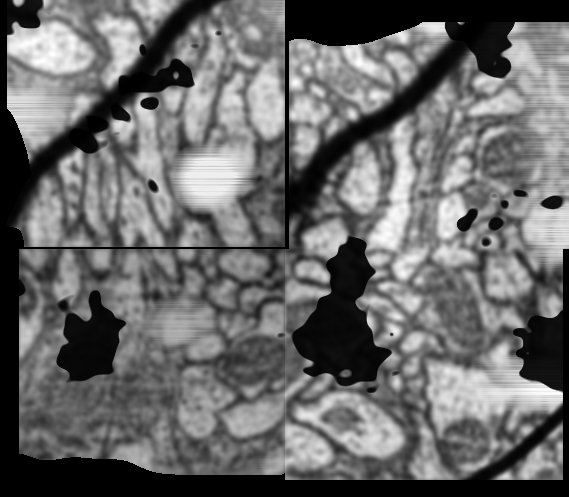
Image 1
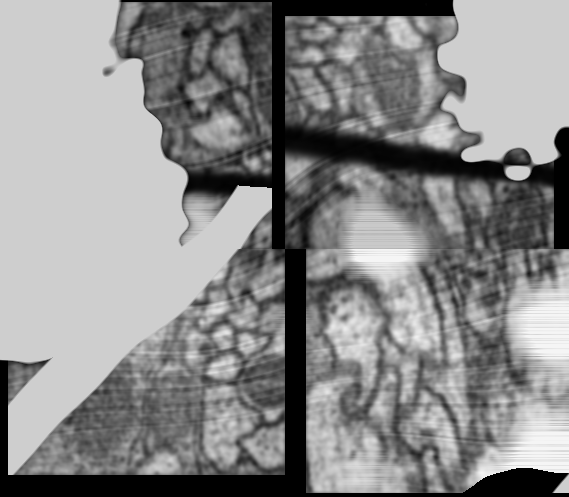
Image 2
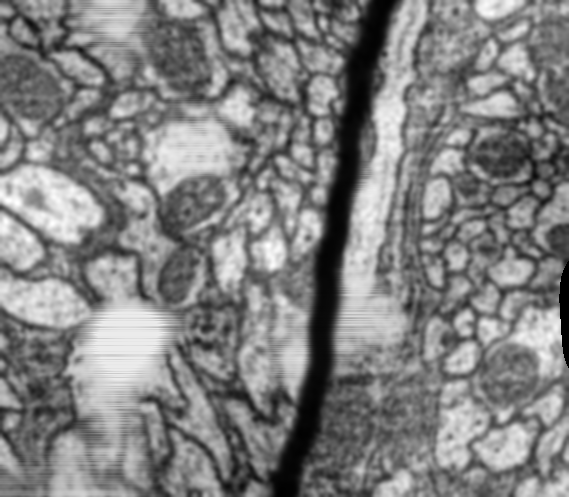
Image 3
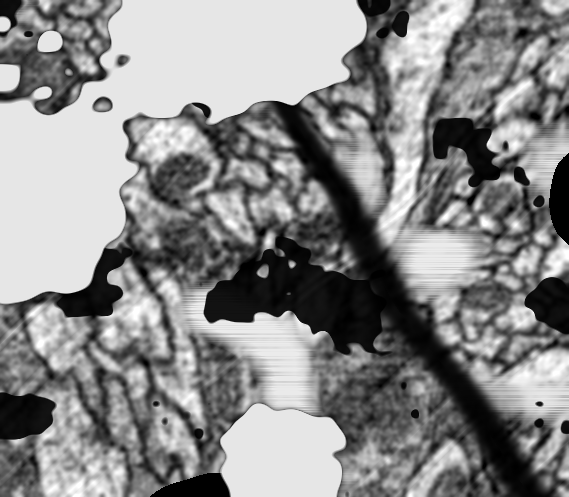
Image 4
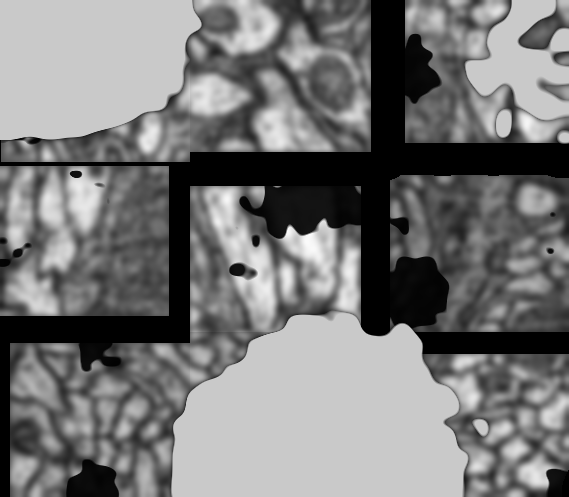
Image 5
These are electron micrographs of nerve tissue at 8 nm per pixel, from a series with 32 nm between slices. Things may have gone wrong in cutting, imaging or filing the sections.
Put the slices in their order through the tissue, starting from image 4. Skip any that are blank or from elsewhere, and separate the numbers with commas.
4, 2, 3, 1, 5

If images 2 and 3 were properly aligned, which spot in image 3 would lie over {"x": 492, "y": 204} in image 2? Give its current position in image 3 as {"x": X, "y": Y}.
{"x": 288, "y": 255}

